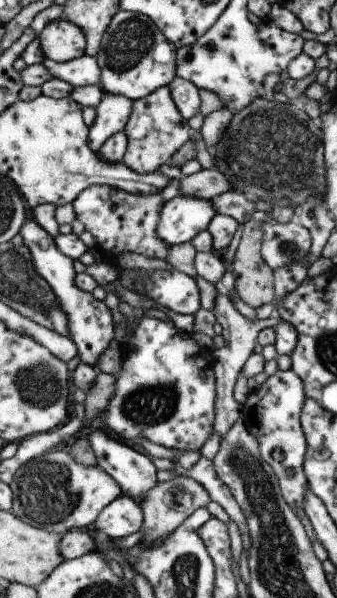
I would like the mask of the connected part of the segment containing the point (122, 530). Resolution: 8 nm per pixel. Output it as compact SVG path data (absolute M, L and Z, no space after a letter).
M122 495L101 510L94 524L95 530L109 539L120 539L139 532L143 522L144 515L138 502Z

